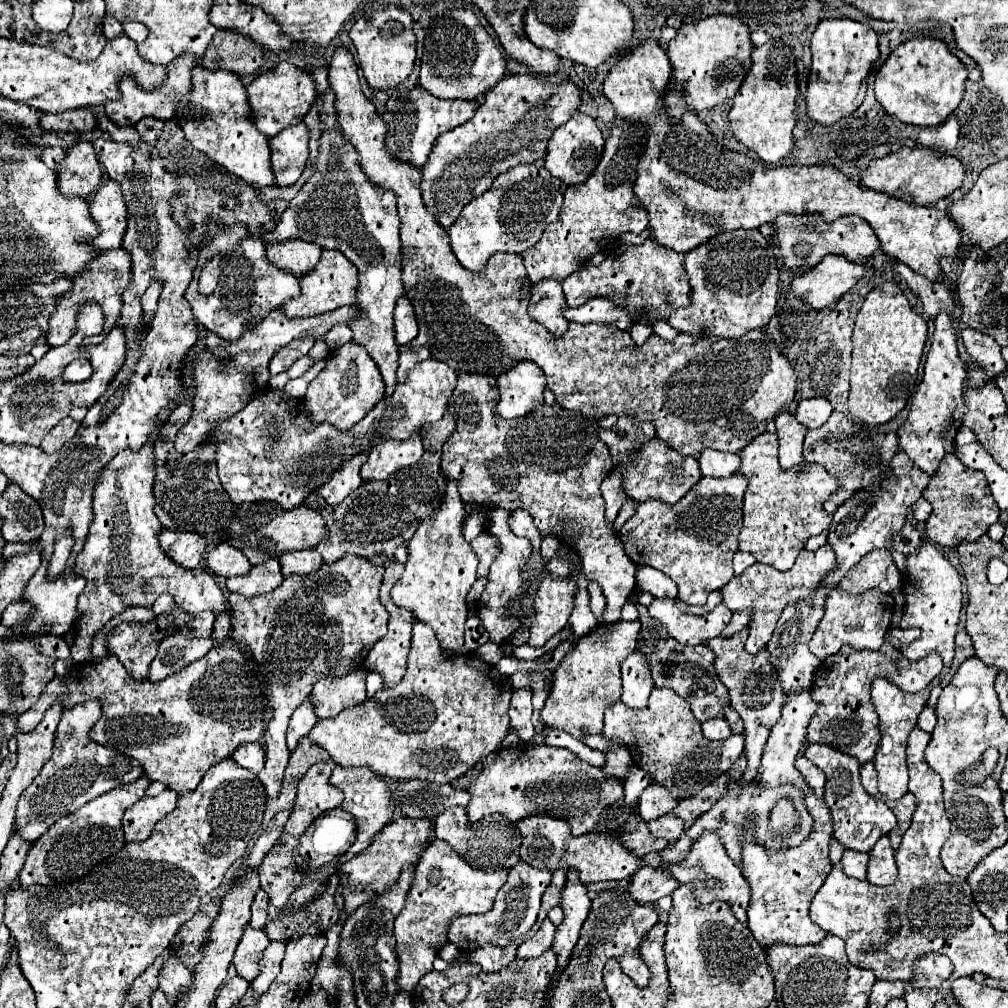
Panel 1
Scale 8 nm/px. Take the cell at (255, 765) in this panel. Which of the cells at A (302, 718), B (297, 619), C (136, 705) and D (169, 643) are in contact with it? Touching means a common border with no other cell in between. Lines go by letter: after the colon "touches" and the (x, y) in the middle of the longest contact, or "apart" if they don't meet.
A: apart
B: touches (264, 757)
C: touches (244, 743)
D: apart

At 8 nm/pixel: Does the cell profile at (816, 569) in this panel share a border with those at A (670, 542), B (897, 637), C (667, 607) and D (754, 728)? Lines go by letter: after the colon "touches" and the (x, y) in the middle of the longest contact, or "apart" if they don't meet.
A: touches (728, 581)
B: apart
C: touches (727, 607)
D: touches (754, 654)

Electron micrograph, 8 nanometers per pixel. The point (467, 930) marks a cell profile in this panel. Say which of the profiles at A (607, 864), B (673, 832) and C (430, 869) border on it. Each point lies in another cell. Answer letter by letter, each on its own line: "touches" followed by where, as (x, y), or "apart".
A: touches (536, 867)
B: apart
C: touches (478, 913)

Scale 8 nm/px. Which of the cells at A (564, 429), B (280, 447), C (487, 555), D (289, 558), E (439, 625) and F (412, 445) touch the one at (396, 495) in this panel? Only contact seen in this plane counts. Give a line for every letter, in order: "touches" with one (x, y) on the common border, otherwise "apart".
A: touches (445, 442)
B: touches (431, 422)
C: apart
D: touches (319, 553)
E: touches (430, 513)
F: touches (402, 467)

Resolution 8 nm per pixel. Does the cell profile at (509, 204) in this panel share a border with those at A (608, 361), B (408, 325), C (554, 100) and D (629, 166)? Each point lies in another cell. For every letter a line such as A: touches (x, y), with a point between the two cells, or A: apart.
A: touches (487, 260)
B: apart
C: touches (491, 186)
D: touches (547, 225)

